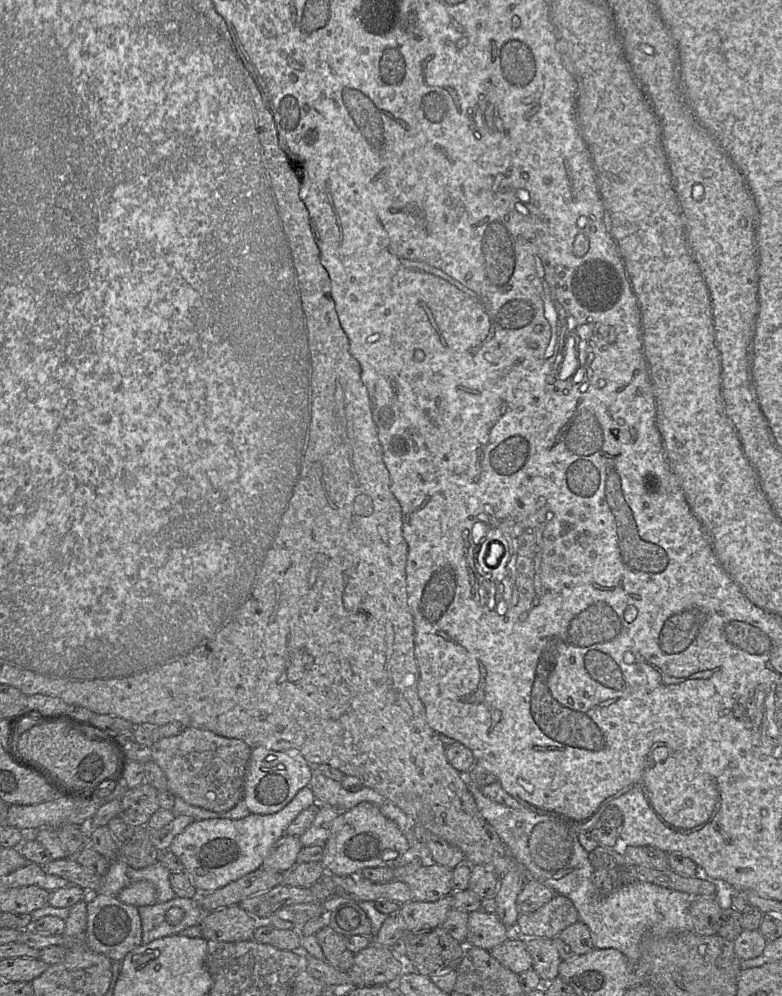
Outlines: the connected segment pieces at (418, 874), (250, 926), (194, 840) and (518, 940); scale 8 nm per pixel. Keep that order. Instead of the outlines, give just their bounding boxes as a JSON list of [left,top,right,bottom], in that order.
[[403,861,453,902],[200,905,259,942],[170,786,315,893],[489,934,533,975]]

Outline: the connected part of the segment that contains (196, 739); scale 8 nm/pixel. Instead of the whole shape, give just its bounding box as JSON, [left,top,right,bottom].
[151,727,252,812]

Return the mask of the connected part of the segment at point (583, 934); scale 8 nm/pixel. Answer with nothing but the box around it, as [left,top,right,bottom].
[553,921,596,960]

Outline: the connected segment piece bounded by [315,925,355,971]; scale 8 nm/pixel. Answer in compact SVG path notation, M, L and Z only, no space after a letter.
M328 925L316 933L325 961L339 971L349 971L353 966L354 954L347 949L344 937Z

